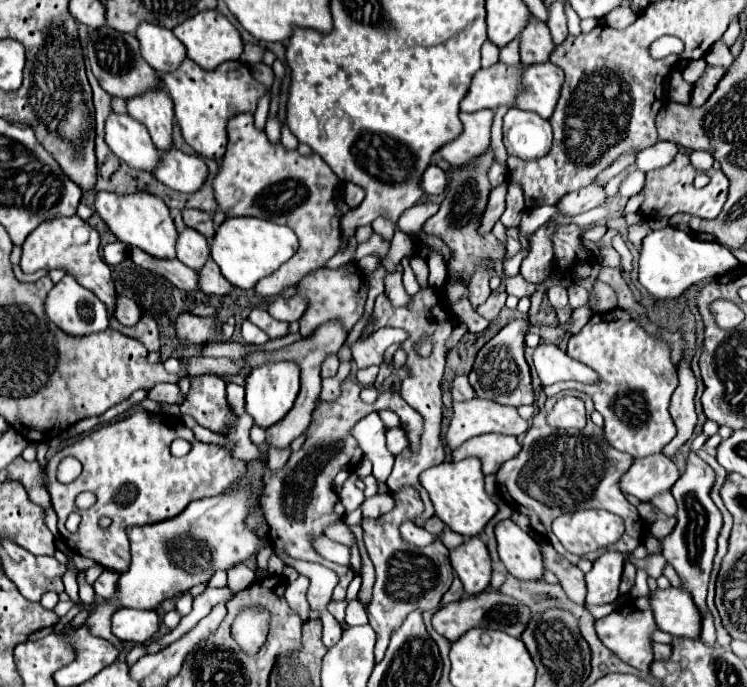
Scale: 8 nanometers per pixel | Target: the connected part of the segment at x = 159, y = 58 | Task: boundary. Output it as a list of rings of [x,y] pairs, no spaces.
[[[142,22],[134,34],[140,42],[142,58],[160,74],[172,72],[186,58],[184,44],[168,30],[150,22]]]

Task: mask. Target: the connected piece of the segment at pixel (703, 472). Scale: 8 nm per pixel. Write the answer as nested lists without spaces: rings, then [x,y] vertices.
[[[690,452],[684,474],[672,486],[672,496],[678,506],[676,508],[676,526],[660,542],[662,556],[666,558],[668,564],[674,566],[678,578],[682,582],[682,588],[692,594],[694,604],[696,604],[698,612],[702,614],[702,618],[708,612],[706,590],[708,590],[708,580],[710,580],[710,572],[712,572],[712,560],[716,554],[716,538],[718,538],[718,530],[722,526],[722,516],[708,496],[712,482],[714,482],[712,468],[706,462],[702,462],[694,452]]]

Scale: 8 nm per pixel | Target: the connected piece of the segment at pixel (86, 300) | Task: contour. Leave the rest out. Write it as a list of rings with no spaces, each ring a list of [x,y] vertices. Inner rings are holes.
[[[64,276],[48,294],[46,302],[46,316],[66,334],[70,336],[88,336],[88,334],[96,334],[108,328],[108,312],[106,306],[96,298],[94,292],[86,290],[84,286],[80,286],[72,276]]]

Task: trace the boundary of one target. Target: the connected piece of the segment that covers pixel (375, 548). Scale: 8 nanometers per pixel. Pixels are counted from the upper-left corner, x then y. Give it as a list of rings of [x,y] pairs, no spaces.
[[[404,488],[398,494],[394,494],[396,506],[376,518],[376,520],[364,520],[364,546],[368,550],[368,556],[372,556],[374,572],[376,572],[376,582],[372,588],[372,600],[368,604],[368,618],[370,626],[374,628],[378,640],[374,648],[376,662],[384,658],[384,652],[388,648],[390,636],[394,630],[400,628],[400,624],[406,620],[406,616],[414,610],[434,610],[440,604],[442,594],[450,588],[452,584],[452,566],[448,564],[448,552],[440,552],[440,556],[424,556],[424,552],[404,552],[400,544],[392,538],[400,538],[398,534],[398,524],[404,520],[414,521],[415,517],[422,512],[422,500],[416,490]]]

